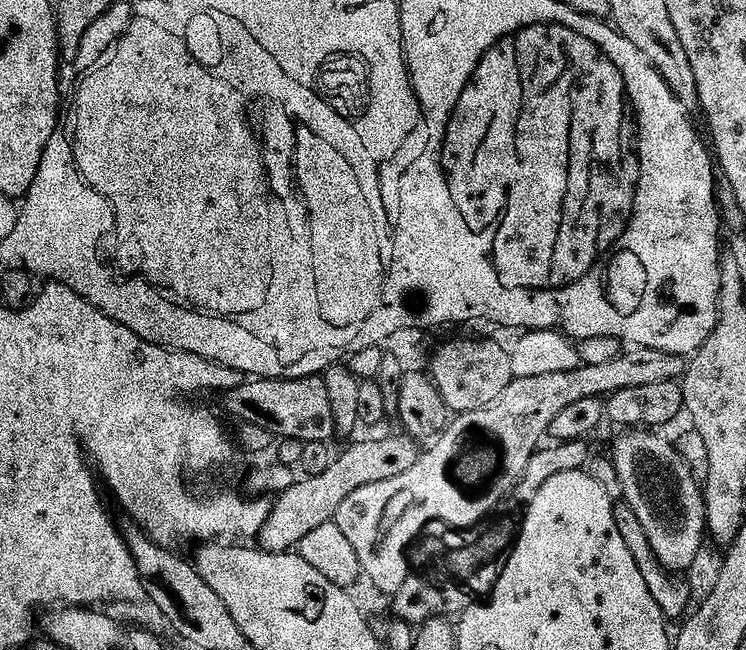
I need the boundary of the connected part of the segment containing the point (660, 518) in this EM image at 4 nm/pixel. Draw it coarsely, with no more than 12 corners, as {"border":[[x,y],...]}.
{"border":[[655,431],[610,460],[661,566],[684,574],[708,523],[701,481]]}

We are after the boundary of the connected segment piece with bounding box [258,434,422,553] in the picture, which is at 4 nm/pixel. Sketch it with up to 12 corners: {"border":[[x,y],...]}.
{"border":[[407,434],[364,440],[275,497],[258,537],[291,553],[338,506],[414,470]]}

